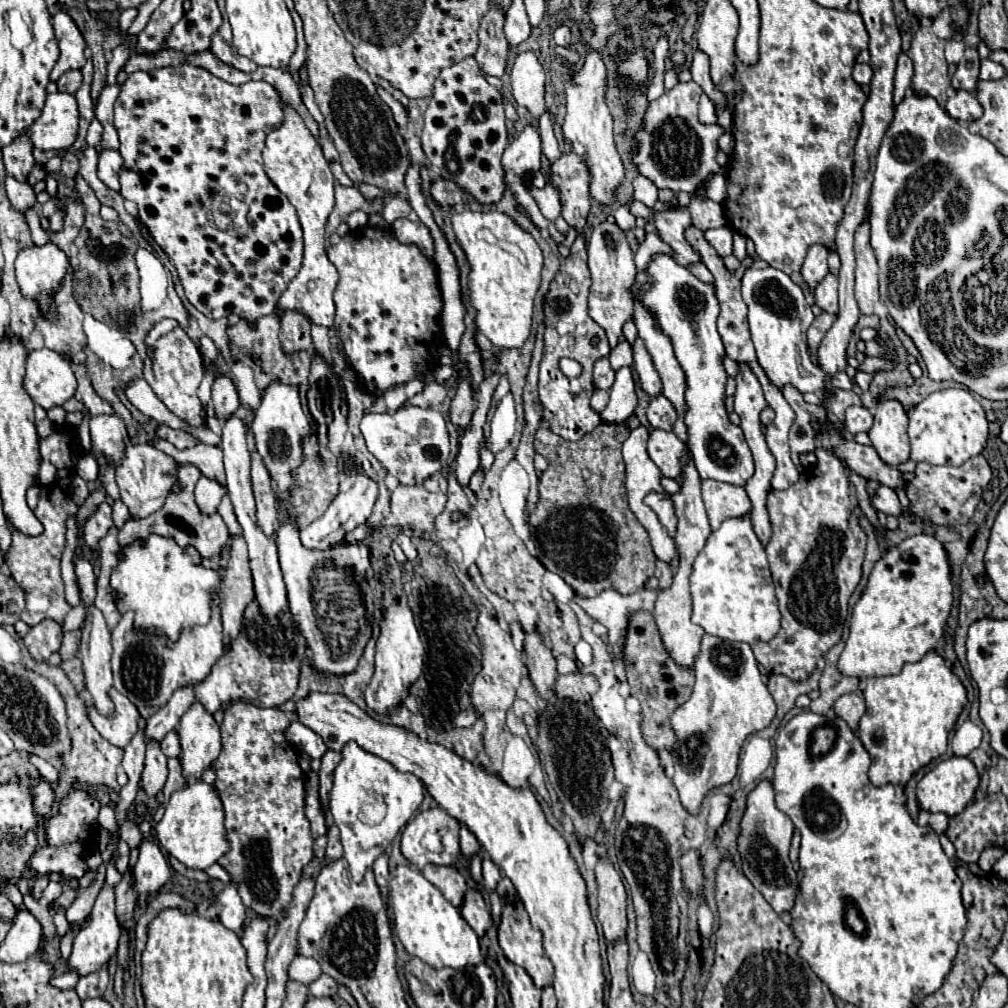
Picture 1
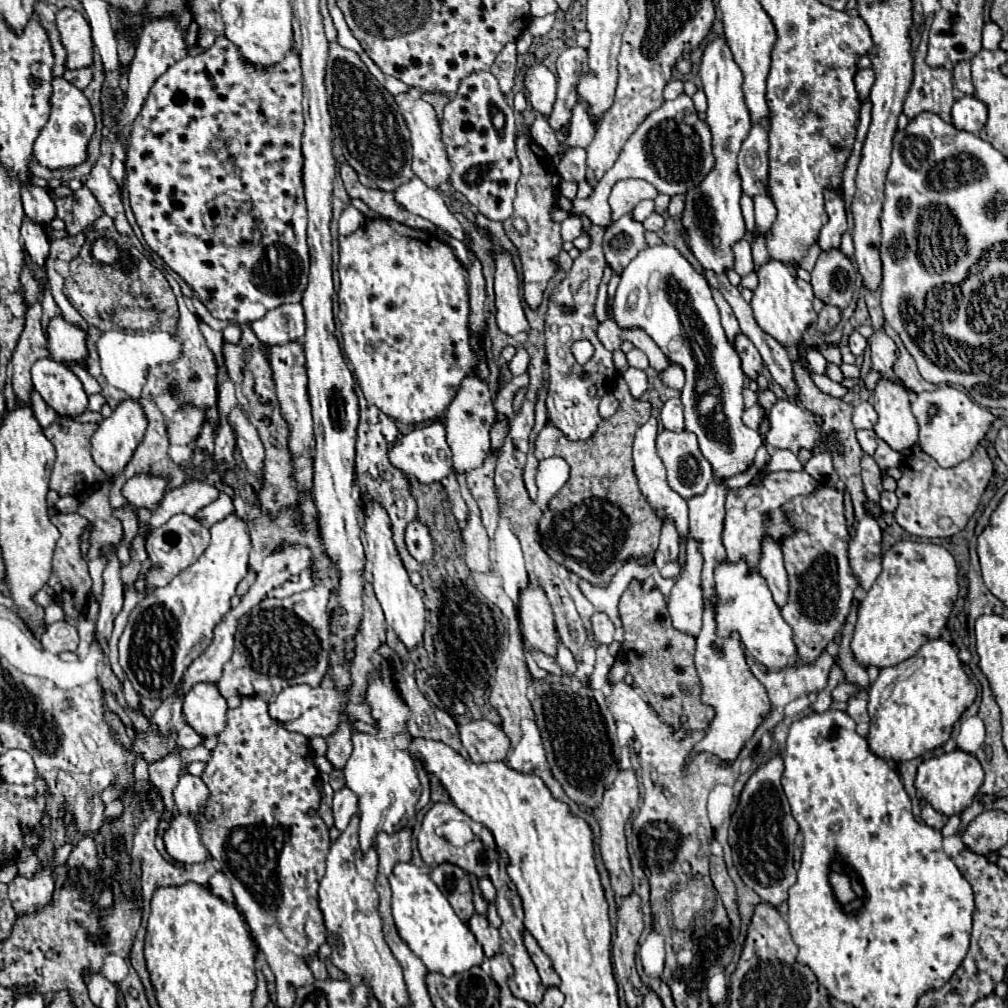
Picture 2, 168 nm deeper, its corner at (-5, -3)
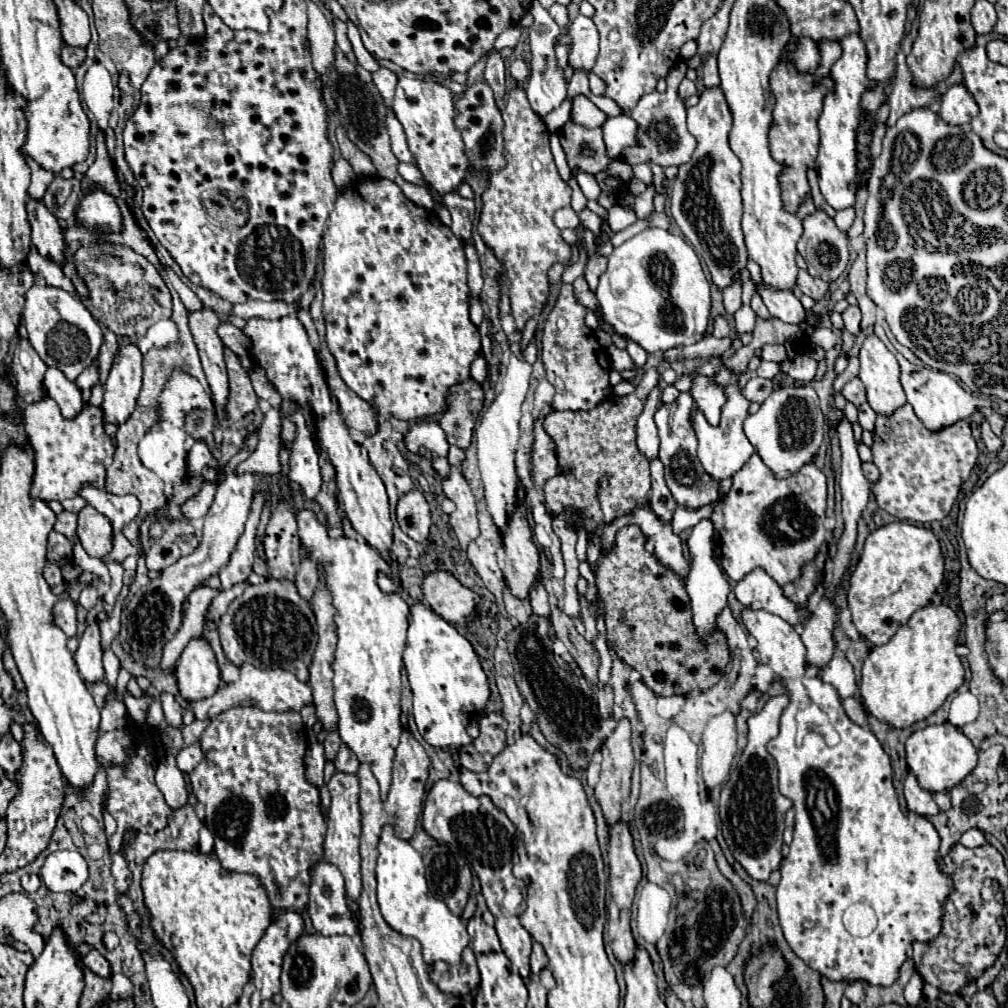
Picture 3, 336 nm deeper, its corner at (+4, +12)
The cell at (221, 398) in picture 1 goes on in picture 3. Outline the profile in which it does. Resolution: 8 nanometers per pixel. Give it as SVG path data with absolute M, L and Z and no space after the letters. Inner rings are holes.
M197 440L187 456L187 474L203 474L211 458L213 454L211 454L209 444L205 440Z

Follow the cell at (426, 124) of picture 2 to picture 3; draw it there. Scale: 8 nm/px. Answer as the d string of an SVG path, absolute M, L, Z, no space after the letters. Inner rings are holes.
M405 78L397 80L395 98L393 98L393 112L401 122L409 150L415 158L417 168L421 170L423 178L439 192L447 194L463 180L469 164L463 152L461 134L453 126L453 94L443 84L433 80L421 78Z

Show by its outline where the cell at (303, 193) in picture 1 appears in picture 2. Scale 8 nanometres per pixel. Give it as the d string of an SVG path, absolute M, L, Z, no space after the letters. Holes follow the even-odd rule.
M282 305L268 311L262 319L250 323L256 337L268 345L280 345L288 341L298 341L304 337L304 311L302 305Z

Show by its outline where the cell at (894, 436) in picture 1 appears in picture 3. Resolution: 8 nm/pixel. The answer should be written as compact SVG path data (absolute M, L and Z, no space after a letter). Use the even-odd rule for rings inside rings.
M875 334L865 338L859 360L859 378L865 384L867 402L875 410L875 414L891 416L893 412L897 412L897 408L907 404L899 382L897 358Z

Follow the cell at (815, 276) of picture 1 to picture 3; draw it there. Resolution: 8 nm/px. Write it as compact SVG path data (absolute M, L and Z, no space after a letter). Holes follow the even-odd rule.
M851 34L839 40L843 46L841 58L831 68L831 78L835 80L835 90L827 94L823 112L819 116L819 132L821 132L821 144L819 154L815 160L815 170L819 178L819 188L827 204L835 210L843 210L855 204L855 190L849 188L851 182L857 180L857 168L855 168L855 130L861 122L861 94L871 86L869 78L865 76L865 44L859 38L859 34Z

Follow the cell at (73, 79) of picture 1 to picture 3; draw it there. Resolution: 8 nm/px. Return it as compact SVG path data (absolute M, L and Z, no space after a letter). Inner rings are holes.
M65 44L61 46L61 62L71 70L77 70L83 60L85 60L85 48L71 48Z

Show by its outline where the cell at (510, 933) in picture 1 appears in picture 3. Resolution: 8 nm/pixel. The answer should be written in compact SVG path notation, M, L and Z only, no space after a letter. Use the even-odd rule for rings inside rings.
M533 942L533 954L531 954L531 972L533 972L533 974L537 974L537 972L541 972L545 966L547 966L547 956L545 956L545 950L541 948L541 944Z

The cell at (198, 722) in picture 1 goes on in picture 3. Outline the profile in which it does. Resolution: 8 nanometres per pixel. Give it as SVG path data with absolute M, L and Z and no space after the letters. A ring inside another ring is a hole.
M201 638L191 640L175 666L175 676L179 692L185 700L197 702L213 696L221 684L221 678L211 646Z

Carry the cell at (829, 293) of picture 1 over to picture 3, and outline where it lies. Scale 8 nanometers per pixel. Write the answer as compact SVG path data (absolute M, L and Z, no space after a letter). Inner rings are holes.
M819 210L803 220L803 228L797 250L807 262L807 272L825 282L837 280L849 260L847 236Z

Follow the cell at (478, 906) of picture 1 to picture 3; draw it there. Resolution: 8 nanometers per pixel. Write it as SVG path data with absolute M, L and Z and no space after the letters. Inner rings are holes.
M473 916L467 922L467 931L470 934L471 948L475 950L475 954L479 952L499 952L499 938L493 926L487 926L479 916Z

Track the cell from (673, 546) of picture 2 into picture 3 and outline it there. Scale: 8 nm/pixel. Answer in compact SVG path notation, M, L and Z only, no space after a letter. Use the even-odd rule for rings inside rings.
M659 460L651 462L651 492L649 492L649 506L651 510L665 520L665 524L671 524L673 512L677 510L677 502L673 500L665 478L663 478L663 464Z

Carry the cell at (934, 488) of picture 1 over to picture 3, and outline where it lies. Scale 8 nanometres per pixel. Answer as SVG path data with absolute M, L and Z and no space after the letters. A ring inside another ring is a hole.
M909 404L899 408L891 418L877 416L871 452L873 464L881 472L881 478L873 484L879 508L899 520L923 524L943 520L951 512L961 484L969 478L979 458L977 442L965 420L941 432L929 432Z

